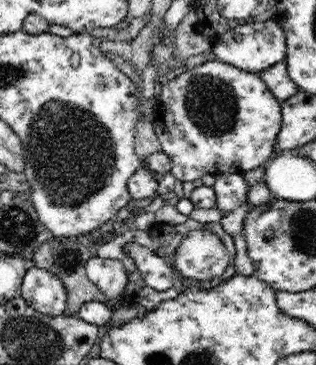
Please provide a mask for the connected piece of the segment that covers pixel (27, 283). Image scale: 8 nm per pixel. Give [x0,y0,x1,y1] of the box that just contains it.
[20,266,67,316]

